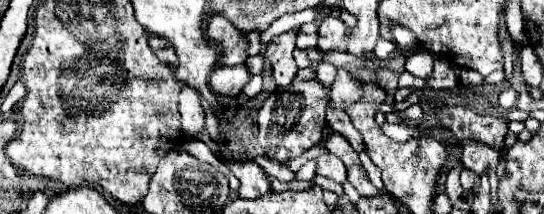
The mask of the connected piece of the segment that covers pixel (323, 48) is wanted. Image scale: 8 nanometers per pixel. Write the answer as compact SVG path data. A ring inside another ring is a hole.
M327 17L319 25L317 49L321 53L329 53L329 51L337 49L339 45L343 45L345 33L347 33L347 27L339 17Z

